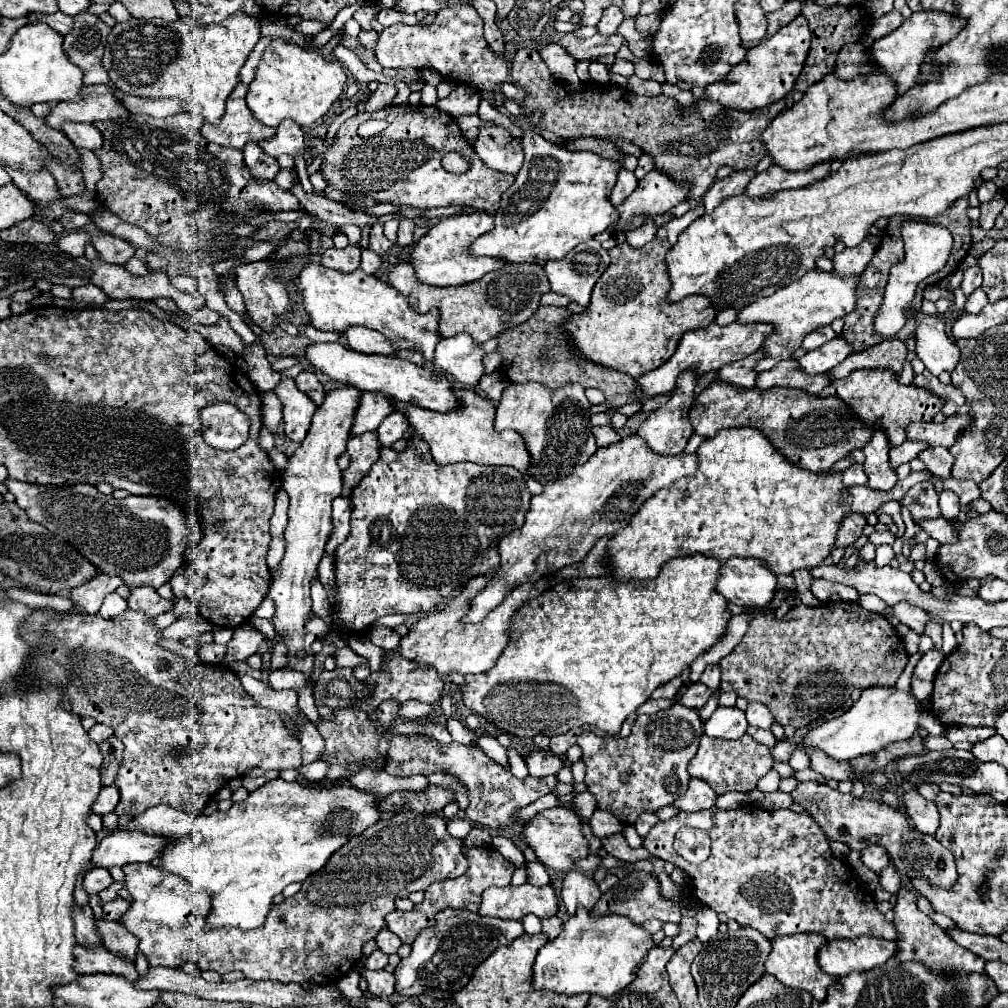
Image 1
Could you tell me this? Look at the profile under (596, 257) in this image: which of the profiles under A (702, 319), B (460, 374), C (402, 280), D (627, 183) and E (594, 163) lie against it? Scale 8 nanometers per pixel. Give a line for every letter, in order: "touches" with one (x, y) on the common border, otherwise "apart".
A: touches (599, 277)
B: apart
C: touches (547, 278)
D: apart
E: touches (569, 251)

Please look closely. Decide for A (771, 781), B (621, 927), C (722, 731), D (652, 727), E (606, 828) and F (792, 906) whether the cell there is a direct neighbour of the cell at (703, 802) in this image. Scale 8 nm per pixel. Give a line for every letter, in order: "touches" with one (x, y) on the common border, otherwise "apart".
A: apart
B: apart
C: apart
D: touches (683, 794)
E: apart
F: touches (695, 811)

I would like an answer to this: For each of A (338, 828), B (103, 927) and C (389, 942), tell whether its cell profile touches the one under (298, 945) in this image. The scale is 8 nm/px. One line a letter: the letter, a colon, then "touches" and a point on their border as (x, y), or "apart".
A: touches (233, 926)
B: touches (131, 933)
C: touches (378, 931)

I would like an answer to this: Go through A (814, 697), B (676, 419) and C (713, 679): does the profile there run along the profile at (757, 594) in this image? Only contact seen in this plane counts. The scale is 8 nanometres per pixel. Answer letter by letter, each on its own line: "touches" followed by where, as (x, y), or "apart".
A: touches (757, 605)
B: apart
C: apart

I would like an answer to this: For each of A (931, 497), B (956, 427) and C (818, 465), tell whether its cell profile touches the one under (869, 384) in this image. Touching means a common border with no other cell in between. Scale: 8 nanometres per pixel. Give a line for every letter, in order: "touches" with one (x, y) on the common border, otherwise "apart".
A: apart
B: touches (915, 422)
C: touches (850, 408)

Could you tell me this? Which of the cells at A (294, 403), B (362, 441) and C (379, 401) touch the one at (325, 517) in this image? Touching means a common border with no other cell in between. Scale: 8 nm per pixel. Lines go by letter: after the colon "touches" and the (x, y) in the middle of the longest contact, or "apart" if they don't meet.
A: touches (310, 424)
B: touches (342, 482)
C: touches (354, 415)

